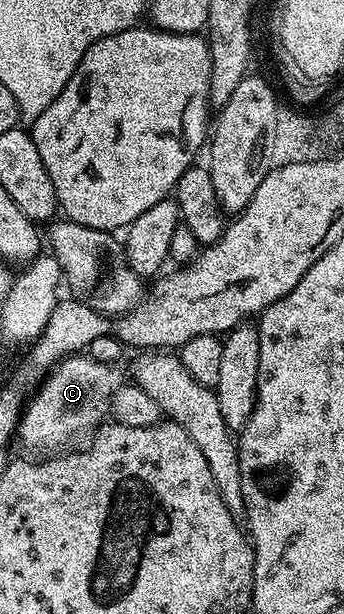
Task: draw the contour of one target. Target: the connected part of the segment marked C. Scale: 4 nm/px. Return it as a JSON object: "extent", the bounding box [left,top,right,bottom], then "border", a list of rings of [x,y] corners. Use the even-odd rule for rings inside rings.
{"extent":[17,355,120,455],"border":[[[87,355],[63,357],[53,369],[47,372],[37,388],[29,394],[28,400],[25,402],[18,418],[17,444],[22,444],[26,449],[35,449],[38,452],[35,454],[46,455],[51,451],[65,450],[69,446],[66,444],[73,437],[84,436],[83,438],[85,438],[87,435],[93,434],[103,424],[108,413],[108,402],[120,387],[116,369],[113,364],[97,362],[96,359]]]}

